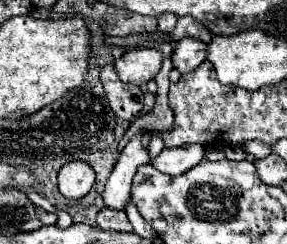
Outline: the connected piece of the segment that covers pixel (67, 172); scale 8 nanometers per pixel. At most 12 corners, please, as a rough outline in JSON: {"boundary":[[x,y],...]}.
{"boundary":[[65,163],[59,191],[81,199],[95,183],[87,163]]}

